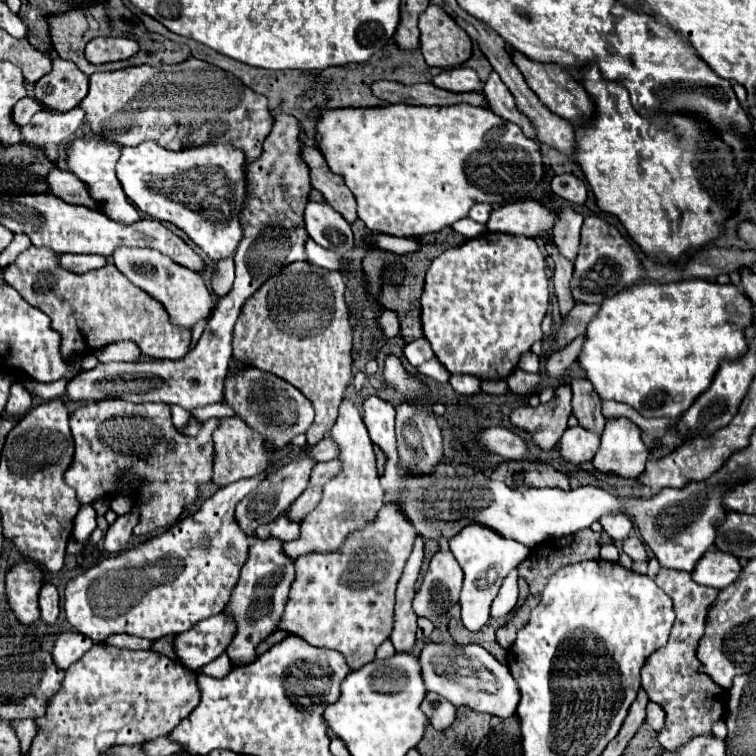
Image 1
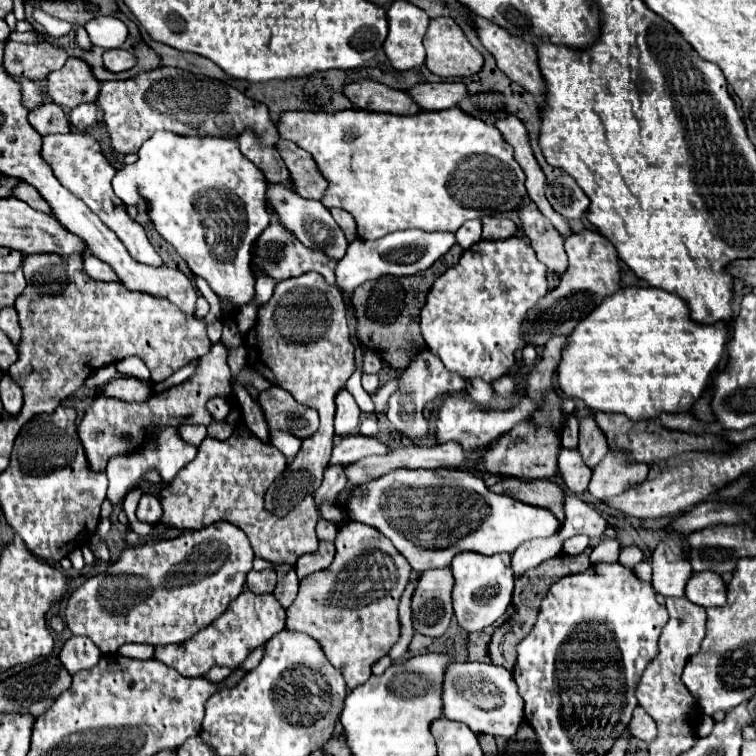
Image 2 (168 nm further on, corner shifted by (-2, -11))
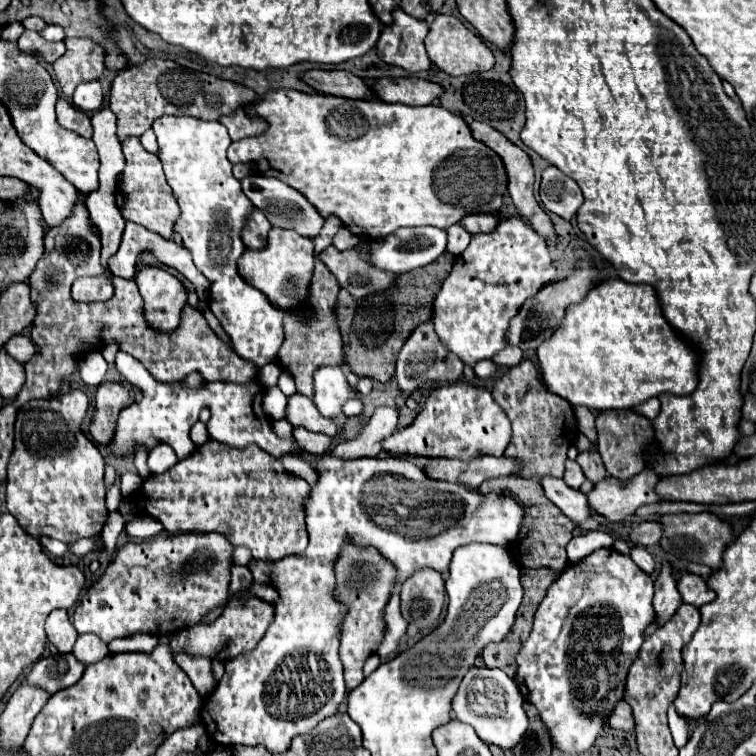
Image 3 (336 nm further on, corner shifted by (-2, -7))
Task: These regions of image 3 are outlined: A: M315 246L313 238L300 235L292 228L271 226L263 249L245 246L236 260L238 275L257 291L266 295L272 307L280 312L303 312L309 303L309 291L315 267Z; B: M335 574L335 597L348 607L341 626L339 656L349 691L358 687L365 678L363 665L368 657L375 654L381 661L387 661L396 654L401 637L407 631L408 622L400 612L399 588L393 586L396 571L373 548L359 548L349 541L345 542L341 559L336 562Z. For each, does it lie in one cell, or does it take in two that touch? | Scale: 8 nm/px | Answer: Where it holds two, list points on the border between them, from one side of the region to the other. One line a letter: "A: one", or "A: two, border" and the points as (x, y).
A: one
B: two, border (396, 587), (389, 594), (383, 606), (383, 634), (376, 647), (375, 654)

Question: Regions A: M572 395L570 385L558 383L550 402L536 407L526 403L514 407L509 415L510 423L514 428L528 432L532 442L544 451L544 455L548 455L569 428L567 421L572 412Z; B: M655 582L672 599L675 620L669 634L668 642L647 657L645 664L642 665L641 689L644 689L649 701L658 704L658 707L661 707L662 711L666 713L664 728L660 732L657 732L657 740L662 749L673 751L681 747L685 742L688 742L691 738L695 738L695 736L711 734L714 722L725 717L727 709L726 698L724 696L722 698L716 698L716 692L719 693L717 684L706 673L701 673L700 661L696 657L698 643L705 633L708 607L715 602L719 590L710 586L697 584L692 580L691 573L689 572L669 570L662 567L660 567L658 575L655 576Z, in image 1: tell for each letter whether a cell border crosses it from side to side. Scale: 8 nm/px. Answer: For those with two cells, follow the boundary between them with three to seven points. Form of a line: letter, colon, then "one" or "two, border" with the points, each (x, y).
A: one
B: one

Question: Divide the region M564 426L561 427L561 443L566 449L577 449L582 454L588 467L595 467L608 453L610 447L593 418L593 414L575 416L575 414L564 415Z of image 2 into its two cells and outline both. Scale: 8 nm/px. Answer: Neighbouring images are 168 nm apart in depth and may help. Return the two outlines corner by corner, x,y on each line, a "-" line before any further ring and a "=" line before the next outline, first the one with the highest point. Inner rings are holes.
575,414
564,415
564,426
561,427
561,443
566,449
577,449
579,445
579,421
=
593,414
579,416
577,420
579,421
578,451
582,454
588,467
595,469
610,450
608,440
605,438
604,432
598,427

